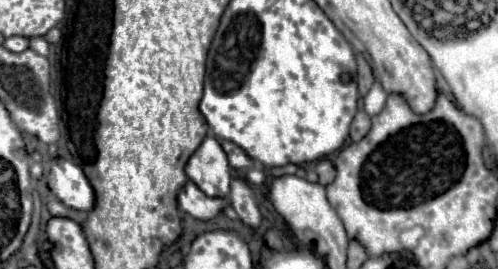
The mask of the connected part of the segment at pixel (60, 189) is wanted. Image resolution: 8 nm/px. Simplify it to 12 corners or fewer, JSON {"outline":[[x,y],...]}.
{"outline":[[54,159],[50,191],[78,211],[92,211],[94,189],[68,159]]}

